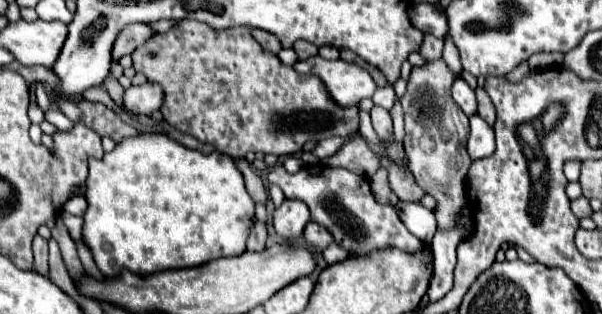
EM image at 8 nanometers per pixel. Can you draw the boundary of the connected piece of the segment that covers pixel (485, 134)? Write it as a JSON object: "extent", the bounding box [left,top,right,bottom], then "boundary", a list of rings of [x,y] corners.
{"extent":[467,116,495,160],"boundary":[[[471,116],[471,132],[467,140],[467,152],[471,160],[479,160],[485,156],[491,156],[495,150],[495,134],[493,128],[487,126],[487,122],[481,116]]]}

